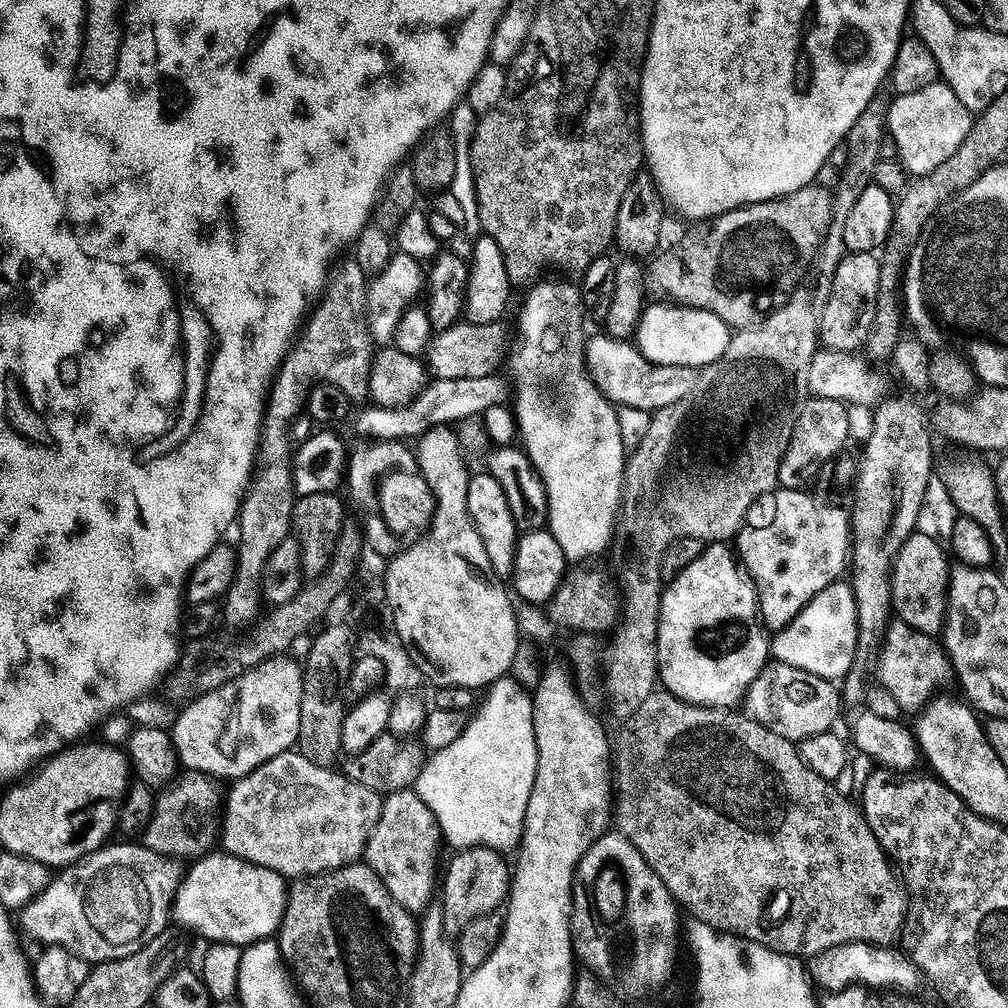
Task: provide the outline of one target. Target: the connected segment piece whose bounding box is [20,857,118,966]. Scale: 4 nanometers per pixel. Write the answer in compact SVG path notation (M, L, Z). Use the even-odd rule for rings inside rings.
M88 857L87 860L81 860L71 865L70 869L59 873L52 886L21 911L23 928L42 942L42 945L62 948L84 963L95 966L116 960L118 956L107 950L105 942L95 929L91 928L84 913L84 901L87 899L89 885L94 878L107 875L109 870L109 865L99 863L97 857Z

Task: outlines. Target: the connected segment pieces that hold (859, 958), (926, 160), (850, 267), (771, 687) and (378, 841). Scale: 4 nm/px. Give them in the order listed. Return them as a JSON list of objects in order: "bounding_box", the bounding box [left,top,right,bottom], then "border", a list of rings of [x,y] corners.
[{"bounding_box":[810,943,920,993],"border":[[[847,943],[846,946],[836,946],[822,955],[813,957],[810,961],[810,976],[829,993],[841,992],[853,985],[859,985],[870,990],[874,988],[896,988],[898,992],[910,990],[920,974],[913,963],[903,954],[888,948],[866,943]]]},{"bounding_box":[887,82,973,178],"border":[[[941,82],[926,90],[920,90],[918,94],[896,96],[891,101],[891,108],[888,112],[887,135],[897,144],[898,160],[904,165],[905,172],[909,177],[919,178],[938,170],[938,166],[950,162],[950,158],[954,158],[954,154],[958,154],[962,142],[966,142],[966,138],[970,134],[973,123],[973,113],[964,108],[962,102],[958,102],[958,98],[949,84]]]},{"bounding_box":[819,252,882,353],"border":[[[854,252],[845,256],[834,274],[832,289],[827,293],[828,301],[819,313],[819,343],[830,351],[859,353],[867,345],[874,330],[874,314],[878,314],[878,285],[882,278],[880,261],[871,252]]]},{"bounding_box":[746,670,841,742],"border":[[[791,670],[780,672],[778,677],[766,674],[755,681],[746,700],[747,715],[784,740],[801,742],[829,735],[840,716],[841,689],[831,680],[817,680]]]},{"bounding_box":[366,790,442,914],"border":[[[409,790],[389,795],[383,801],[381,818],[377,823],[372,837],[369,839],[366,853],[366,864],[376,872],[378,878],[386,886],[397,905],[405,908],[405,913],[418,912],[424,914],[428,912],[433,903],[432,895],[437,895],[438,884],[436,888],[436,871],[440,868],[440,844],[442,845],[442,833],[440,826],[436,822],[436,816],[428,807],[423,804],[415,791]]]}]

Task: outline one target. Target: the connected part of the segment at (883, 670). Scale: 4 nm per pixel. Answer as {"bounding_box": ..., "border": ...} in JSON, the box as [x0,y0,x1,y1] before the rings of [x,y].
{"bounding_box":[878,622,954,714],"border":[[[896,622],[891,625],[880,651],[878,680],[884,683],[892,700],[904,712],[920,714],[942,690],[948,690],[954,684],[952,661],[944,651],[939,639],[927,636]]]}

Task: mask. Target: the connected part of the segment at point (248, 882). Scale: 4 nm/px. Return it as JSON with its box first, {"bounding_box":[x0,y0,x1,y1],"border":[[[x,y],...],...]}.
{"bounding_box":[173,852,289,948],"border":[[[213,852],[195,861],[187,871],[173,901],[173,919],[204,936],[209,943],[247,948],[269,941],[279,933],[288,908],[289,891],[287,879],[279,873],[224,852]]]}

